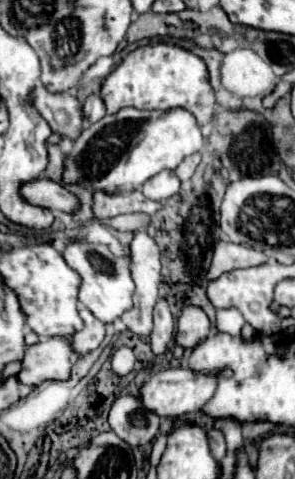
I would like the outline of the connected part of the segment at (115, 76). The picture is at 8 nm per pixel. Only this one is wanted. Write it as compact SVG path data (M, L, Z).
M147 45L131 51L121 65L105 79L101 87L101 97L107 105L107 113L117 113L123 107L137 107L137 109L171 109L181 107L195 113L199 125L207 125L215 115L215 95L207 79L207 69L201 61L185 61L173 57L171 69L173 73L165 79L165 57L177 45Z

